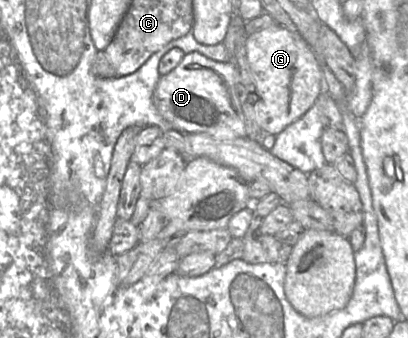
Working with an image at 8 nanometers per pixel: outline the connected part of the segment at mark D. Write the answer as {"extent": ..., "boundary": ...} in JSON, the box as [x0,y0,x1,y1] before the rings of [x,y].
{"extent":[153,51,246,140],"boundary":[[[195,51],[186,53],[176,67],[160,75],[153,97],[159,113],[182,133],[206,133],[218,140],[246,136],[237,95],[237,70],[230,62],[215,61]]]}

